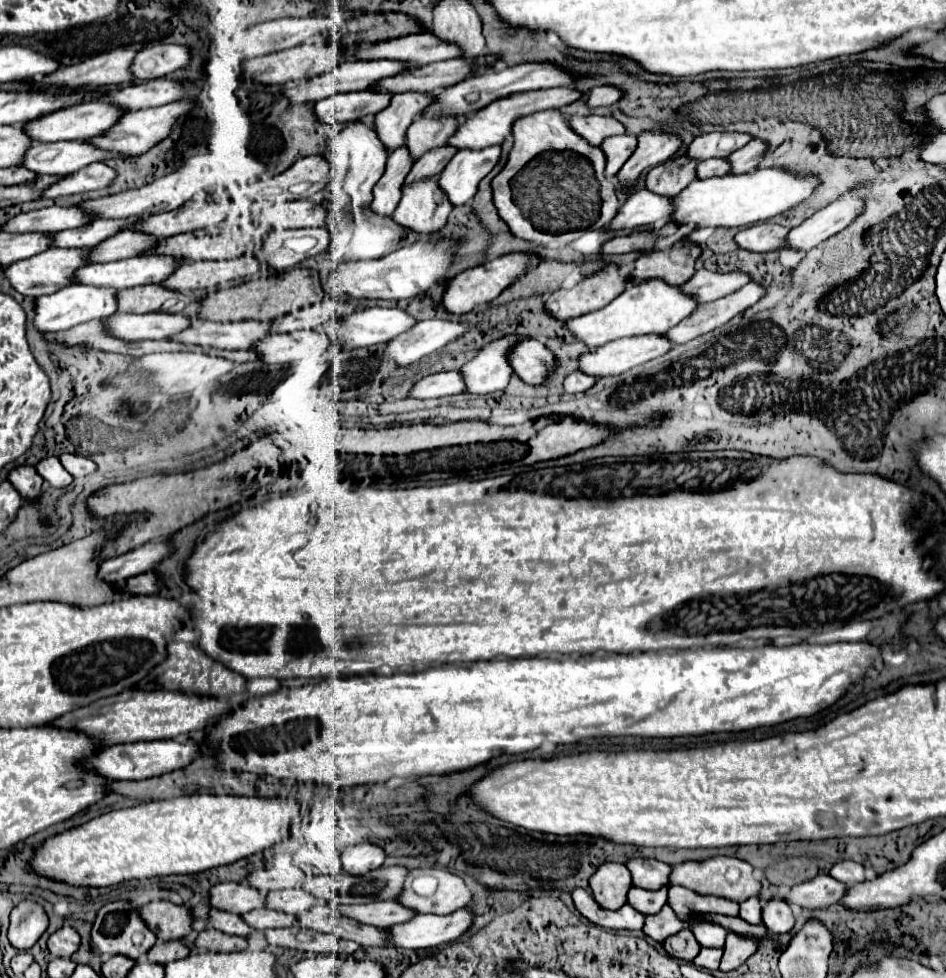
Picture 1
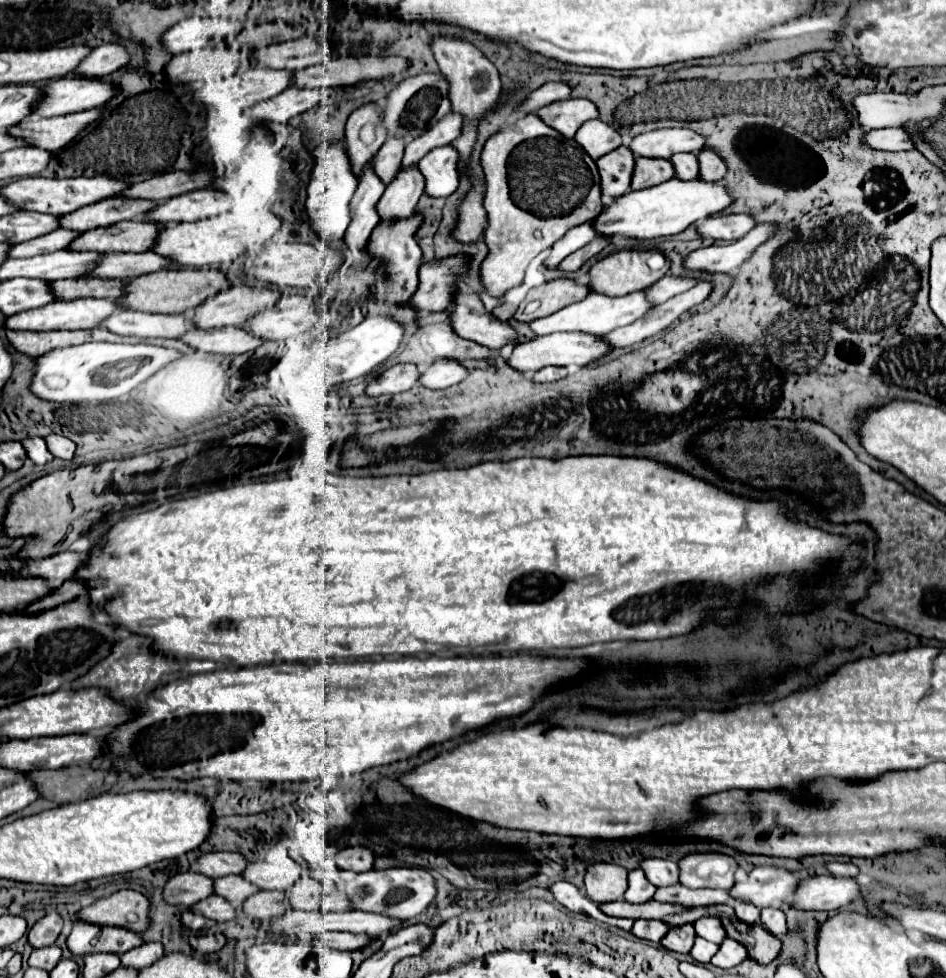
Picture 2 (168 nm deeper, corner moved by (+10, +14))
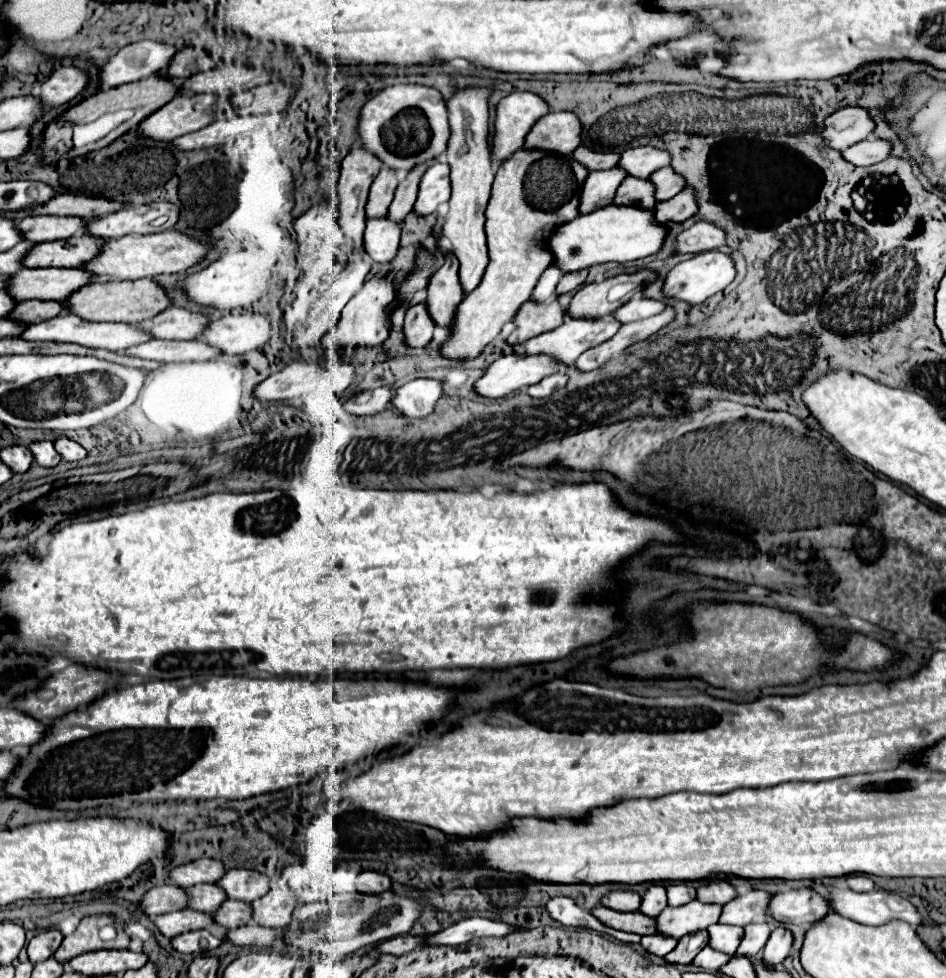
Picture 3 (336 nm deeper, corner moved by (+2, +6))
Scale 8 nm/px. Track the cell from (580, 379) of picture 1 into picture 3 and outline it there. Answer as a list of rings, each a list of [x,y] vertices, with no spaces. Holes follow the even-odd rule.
[[[551,374],[551,376],[547,376],[545,380],[529,386],[527,392],[529,392],[533,398],[545,398],[545,396],[551,396],[555,390],[563,388],[565,384],[567,384],[567,376],[565,376],[565,374]]]

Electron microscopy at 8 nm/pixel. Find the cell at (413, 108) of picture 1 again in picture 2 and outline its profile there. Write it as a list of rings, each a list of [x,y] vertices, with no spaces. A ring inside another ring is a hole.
[[[367,102],[351,112],[345,128],[345,146],[353,164],[355,176],[377,154],[387,140],[387,128],[383,128],[383,114],[377,102]]]

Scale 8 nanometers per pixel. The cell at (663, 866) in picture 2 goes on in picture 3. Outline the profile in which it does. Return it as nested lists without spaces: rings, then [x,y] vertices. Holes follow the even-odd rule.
[[[669,884],[667,886],[667,898],[669,906],[683,906],[691,900],[695,900],[695,886],[693,884]]]

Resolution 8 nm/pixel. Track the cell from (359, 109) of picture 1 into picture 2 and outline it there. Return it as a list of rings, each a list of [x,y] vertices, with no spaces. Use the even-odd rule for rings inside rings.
[[[289,88],[275,98],[263,100],[253,106],[255,116],[261,120],[273,122],[289,122],[293,116],[307,112],[321,104],[323,96],[329,96],[331,88]]]

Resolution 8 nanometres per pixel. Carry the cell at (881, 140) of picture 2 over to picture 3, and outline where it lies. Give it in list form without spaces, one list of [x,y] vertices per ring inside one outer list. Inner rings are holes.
[[[867,138],[859,144],[853,144],[851,148],[845,148],[841,154],[847,162],[855,164],[855,166],[871,166],[879,160],[885,160],[889,156],[889,142],[881,140],[881,138]]]

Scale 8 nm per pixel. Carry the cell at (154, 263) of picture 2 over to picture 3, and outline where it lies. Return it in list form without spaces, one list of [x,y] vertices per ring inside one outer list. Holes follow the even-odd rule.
[[[21,268],[17,274],[13,274],[15,280],[11,280],[11,288],[7,288],[7,292],[11,292],[11,296],[15,296],[17,302],[23,300],[57,300],[63,302],[71,292],[75,292],[77,288],[81,288],[83,284],[87,284],[91,280],[91,276],[87,276],[87,272],[79,272],[79,268]]]

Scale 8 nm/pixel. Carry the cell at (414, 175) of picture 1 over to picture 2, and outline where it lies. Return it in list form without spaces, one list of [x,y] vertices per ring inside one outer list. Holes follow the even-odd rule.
[[[401,166],[401,170],[395,174],[395,180],[391,180],[383,198],[377,204],[381,220],[411,216],[423,192],[425,192],[425,180],[419,168]]]

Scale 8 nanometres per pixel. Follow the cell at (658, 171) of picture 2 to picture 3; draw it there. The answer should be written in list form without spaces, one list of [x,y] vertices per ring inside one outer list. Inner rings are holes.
[[[625,178],[623,184],[617,188],[615,194],[615,204],[625,206],[625,204],[639,204],[639,208],[655,208],[655,188],[649,180],[639,180],[639,178]]]

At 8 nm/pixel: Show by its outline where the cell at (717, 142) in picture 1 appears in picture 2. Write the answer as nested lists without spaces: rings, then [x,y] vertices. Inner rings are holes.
[[[665,128],[645,132],[633,138],[629,148],[637,156],[649,158],[671,158],[677,152],[699,152],[705,146],[701,134],[689,128]]]

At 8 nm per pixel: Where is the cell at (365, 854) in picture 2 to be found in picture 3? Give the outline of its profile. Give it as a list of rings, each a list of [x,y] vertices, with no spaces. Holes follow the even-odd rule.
[[[361,872],[355,878],[355,886],[363,894],[383,894],[391,890],[391,880],[387,874],[377,874],[377,872]]]

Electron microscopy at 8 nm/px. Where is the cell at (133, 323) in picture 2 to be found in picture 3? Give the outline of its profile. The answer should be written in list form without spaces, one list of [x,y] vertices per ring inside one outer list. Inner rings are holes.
[[[63,312],[63,316],[55,316],[53,320],[43,320],[39,324],[29,324],[25,332],[21,332],[23,340],[31,342],[69,342],[69,344],[81,344],[87,348],[105,348],[121,352],[133,344],[141,344],[145,340],[151,340],[147,332],[141,332],[139,328],[133,328],[131,324],[117,324],[117,322],[89,322],[81,320],[79,316],[71,312]]]

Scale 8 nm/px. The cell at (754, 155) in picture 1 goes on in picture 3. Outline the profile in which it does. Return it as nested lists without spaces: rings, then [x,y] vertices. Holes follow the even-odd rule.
[[[685,188],[675,198],[667,200],[667,202],[659,202],[655,206],[655,210],[659,212],[659,220],[671,220],[671,224],[685,222],[687,218],[691,218],[697,212],[695,192],[691,188]]]

